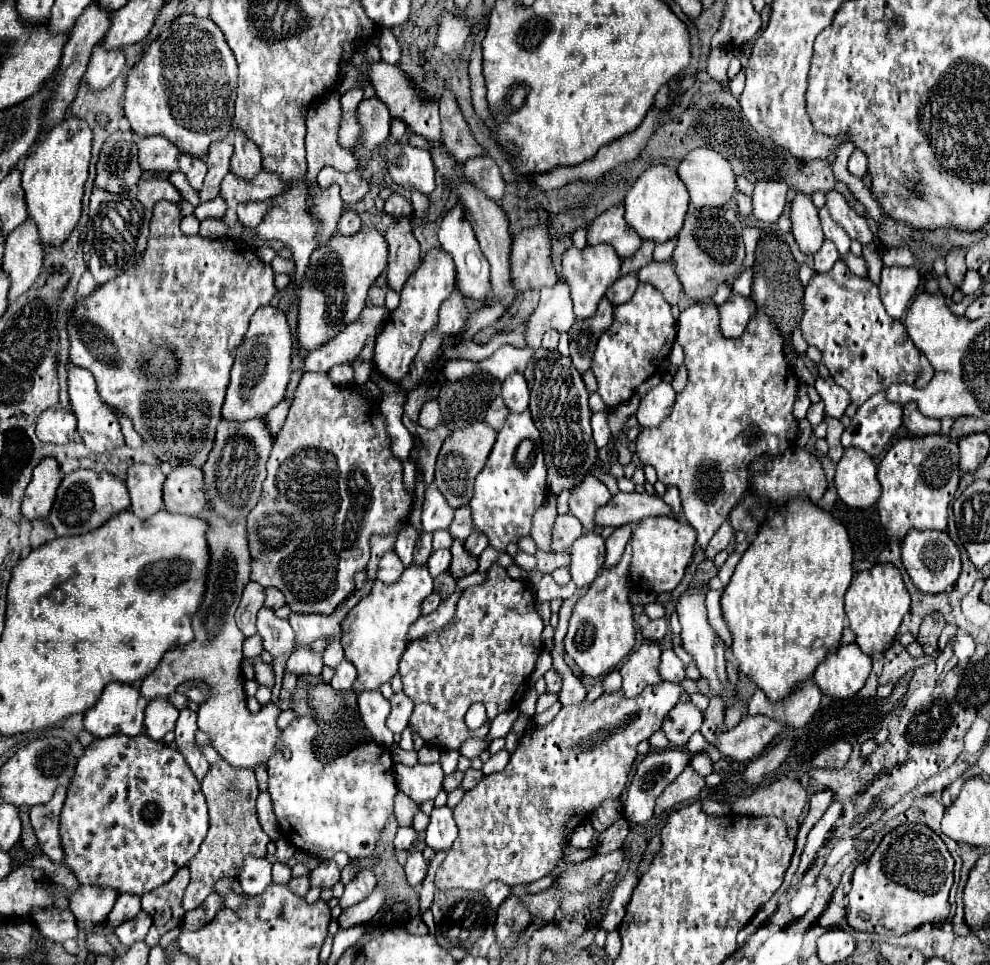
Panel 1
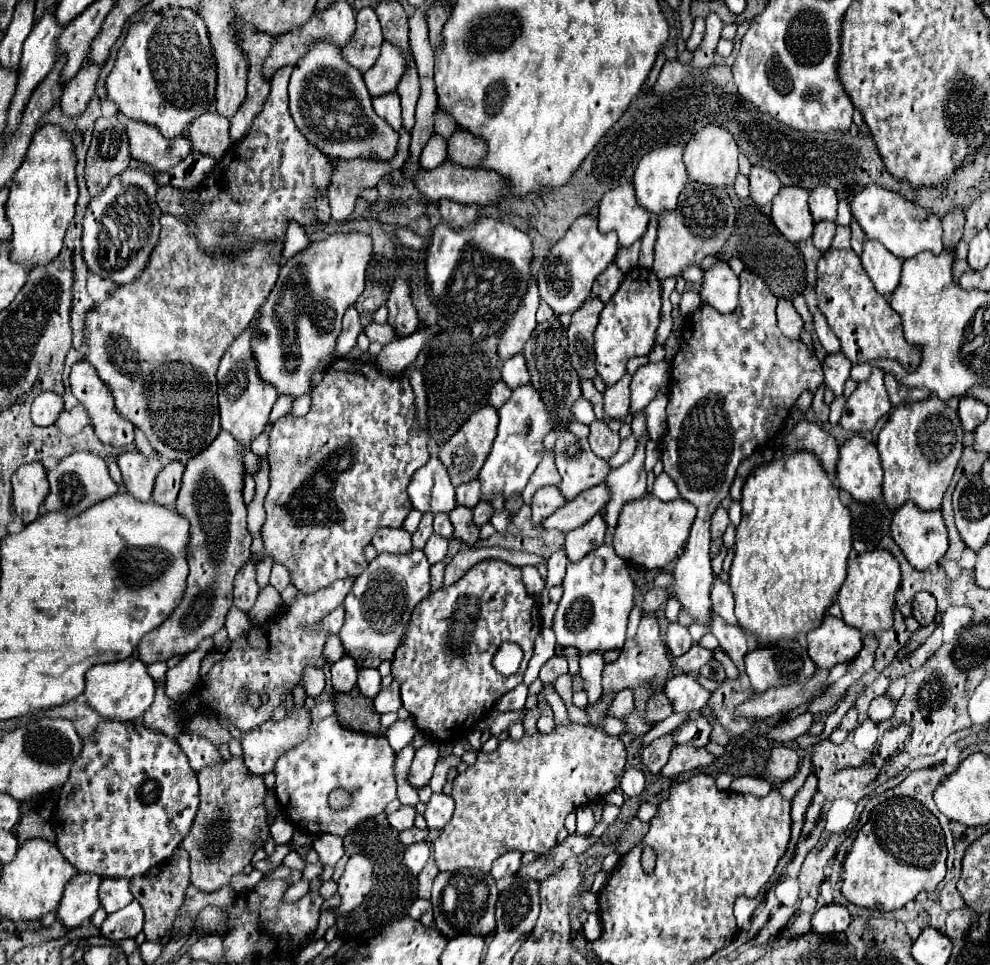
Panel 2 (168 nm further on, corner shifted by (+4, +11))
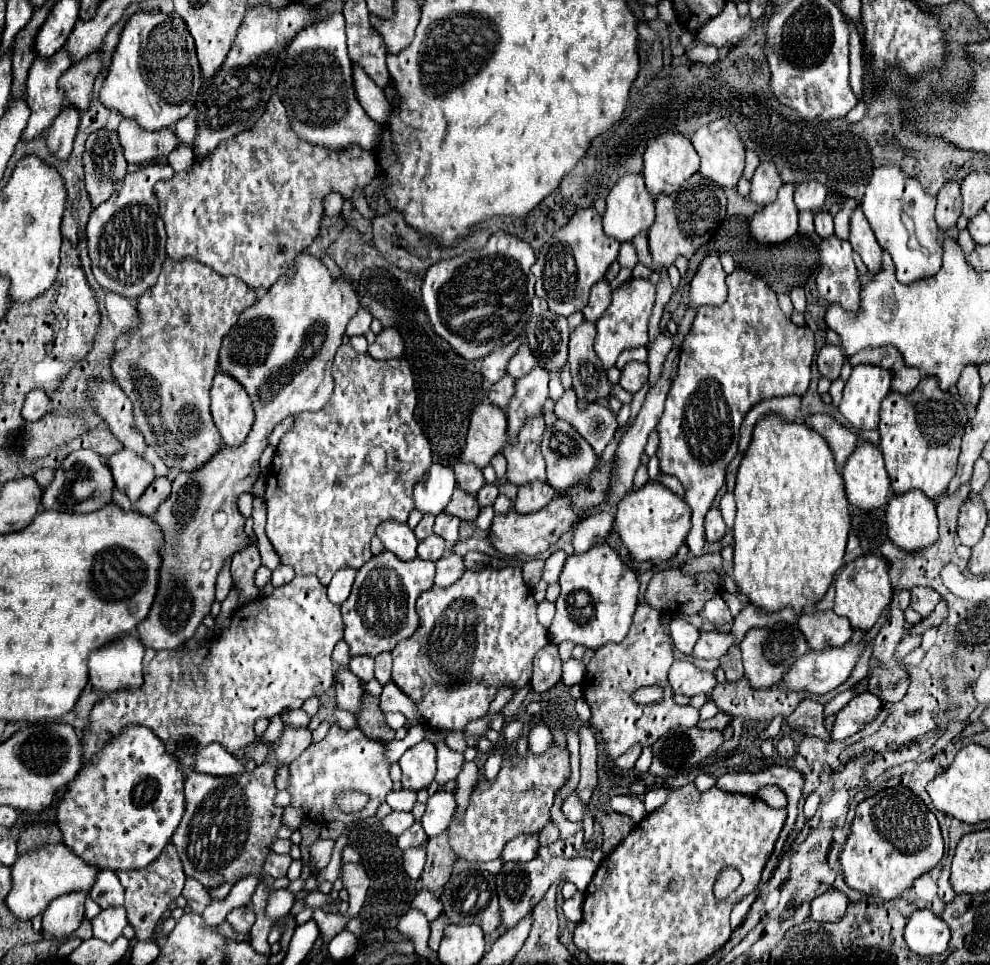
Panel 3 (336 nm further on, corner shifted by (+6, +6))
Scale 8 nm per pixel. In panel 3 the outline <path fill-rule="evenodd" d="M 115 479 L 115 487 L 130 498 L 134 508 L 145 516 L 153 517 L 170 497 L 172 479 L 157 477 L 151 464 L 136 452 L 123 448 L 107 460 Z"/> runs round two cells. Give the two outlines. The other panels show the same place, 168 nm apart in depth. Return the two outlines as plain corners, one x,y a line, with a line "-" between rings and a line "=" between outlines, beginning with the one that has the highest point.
123,448
107,460
115,479
115,487
130,498
135,505
144,491
157,477
151,464
136,452
=
159,476
146,488
144,494
136,502
134,508
145,516
153,517
164,501
170,497
172,491
172,479
167,476

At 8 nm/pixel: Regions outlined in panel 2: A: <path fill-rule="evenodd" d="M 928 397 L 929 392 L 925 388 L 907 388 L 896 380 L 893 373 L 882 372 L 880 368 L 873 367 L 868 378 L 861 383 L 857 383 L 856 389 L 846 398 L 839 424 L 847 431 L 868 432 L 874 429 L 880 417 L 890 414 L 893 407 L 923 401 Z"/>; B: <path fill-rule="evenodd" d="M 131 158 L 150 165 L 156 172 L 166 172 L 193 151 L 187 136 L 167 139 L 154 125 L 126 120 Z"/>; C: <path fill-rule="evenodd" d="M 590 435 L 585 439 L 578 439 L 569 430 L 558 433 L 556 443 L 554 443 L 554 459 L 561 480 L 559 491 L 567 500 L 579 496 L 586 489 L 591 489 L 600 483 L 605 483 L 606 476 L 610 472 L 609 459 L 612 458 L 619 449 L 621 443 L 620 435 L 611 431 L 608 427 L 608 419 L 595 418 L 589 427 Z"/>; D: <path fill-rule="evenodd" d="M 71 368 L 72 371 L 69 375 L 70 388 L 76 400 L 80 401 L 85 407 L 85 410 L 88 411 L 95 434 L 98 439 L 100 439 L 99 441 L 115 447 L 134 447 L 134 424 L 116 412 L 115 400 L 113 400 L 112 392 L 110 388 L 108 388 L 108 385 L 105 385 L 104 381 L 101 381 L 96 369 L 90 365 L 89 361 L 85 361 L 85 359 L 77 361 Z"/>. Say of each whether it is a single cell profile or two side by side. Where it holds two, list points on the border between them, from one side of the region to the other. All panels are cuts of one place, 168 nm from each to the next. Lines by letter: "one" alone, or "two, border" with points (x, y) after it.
A: two, border (884, 372), (882, 380), (888, 399), (893, 406)
B: one
C: two, border (588, 438), (589, 447), (598, 456), (608, 460)
D: one

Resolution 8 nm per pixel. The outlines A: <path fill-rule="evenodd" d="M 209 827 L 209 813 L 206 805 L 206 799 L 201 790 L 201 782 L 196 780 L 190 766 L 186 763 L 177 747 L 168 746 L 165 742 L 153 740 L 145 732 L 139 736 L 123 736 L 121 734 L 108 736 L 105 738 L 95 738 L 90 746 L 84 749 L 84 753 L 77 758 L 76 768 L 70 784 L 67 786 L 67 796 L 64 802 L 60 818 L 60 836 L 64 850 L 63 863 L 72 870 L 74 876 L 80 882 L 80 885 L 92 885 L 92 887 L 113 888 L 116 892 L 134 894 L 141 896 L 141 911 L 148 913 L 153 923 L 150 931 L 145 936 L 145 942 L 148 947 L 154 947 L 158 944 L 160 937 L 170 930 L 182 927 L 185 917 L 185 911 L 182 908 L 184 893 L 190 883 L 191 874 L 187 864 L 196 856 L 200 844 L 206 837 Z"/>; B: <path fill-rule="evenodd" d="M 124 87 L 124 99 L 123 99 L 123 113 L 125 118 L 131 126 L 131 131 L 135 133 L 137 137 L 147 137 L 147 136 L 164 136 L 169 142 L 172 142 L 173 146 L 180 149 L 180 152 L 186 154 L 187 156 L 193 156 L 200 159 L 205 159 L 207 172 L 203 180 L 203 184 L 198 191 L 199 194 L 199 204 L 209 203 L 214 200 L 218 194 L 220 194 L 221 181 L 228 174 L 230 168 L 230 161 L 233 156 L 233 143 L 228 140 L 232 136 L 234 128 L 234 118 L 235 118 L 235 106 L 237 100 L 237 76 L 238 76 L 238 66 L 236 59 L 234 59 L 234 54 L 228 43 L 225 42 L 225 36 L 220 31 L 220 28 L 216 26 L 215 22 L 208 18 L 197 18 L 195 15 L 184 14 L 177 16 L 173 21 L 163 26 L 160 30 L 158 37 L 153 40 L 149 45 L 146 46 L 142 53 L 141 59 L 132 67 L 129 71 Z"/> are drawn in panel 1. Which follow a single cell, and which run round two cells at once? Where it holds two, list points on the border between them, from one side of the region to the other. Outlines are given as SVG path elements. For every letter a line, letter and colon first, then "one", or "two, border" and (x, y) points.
A: two, border (186, 867), (183, 866), (167, 882), (141, 896)
B: two, border (227, 140), (225, 139), (213, 144), (205, 154), (205, 158)

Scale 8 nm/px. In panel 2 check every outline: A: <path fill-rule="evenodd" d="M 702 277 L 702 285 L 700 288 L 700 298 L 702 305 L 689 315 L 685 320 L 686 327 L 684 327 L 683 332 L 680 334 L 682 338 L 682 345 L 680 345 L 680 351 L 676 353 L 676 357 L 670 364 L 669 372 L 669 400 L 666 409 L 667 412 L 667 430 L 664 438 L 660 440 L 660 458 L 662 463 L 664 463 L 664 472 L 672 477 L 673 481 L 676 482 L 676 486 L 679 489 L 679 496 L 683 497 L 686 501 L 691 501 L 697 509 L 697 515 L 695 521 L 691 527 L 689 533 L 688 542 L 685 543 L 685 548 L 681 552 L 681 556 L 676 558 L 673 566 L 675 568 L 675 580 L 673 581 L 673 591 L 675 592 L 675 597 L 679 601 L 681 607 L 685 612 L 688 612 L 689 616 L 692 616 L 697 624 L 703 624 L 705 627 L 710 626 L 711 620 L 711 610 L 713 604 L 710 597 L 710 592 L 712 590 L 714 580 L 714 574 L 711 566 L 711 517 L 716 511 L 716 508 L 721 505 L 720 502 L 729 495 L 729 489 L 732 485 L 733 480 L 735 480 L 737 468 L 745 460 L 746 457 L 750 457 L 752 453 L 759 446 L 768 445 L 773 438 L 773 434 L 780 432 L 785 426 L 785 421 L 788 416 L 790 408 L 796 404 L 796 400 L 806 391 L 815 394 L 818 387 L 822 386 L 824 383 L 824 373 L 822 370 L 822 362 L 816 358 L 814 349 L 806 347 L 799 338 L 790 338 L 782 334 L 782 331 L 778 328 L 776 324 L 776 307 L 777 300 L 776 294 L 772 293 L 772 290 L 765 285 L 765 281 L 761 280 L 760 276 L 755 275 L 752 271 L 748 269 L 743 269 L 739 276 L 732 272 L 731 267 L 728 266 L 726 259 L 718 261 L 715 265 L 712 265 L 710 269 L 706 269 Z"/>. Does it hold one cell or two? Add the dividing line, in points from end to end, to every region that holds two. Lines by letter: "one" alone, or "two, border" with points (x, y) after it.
A: two, border (739, 276), (738, 300), (734, 310), (723, 313), (709, 304), (702, 304)

